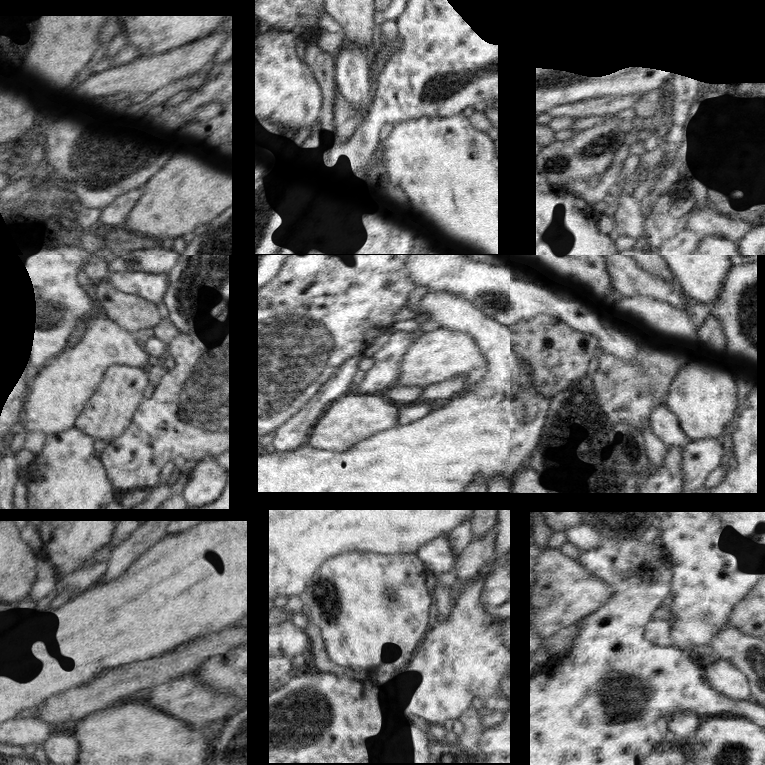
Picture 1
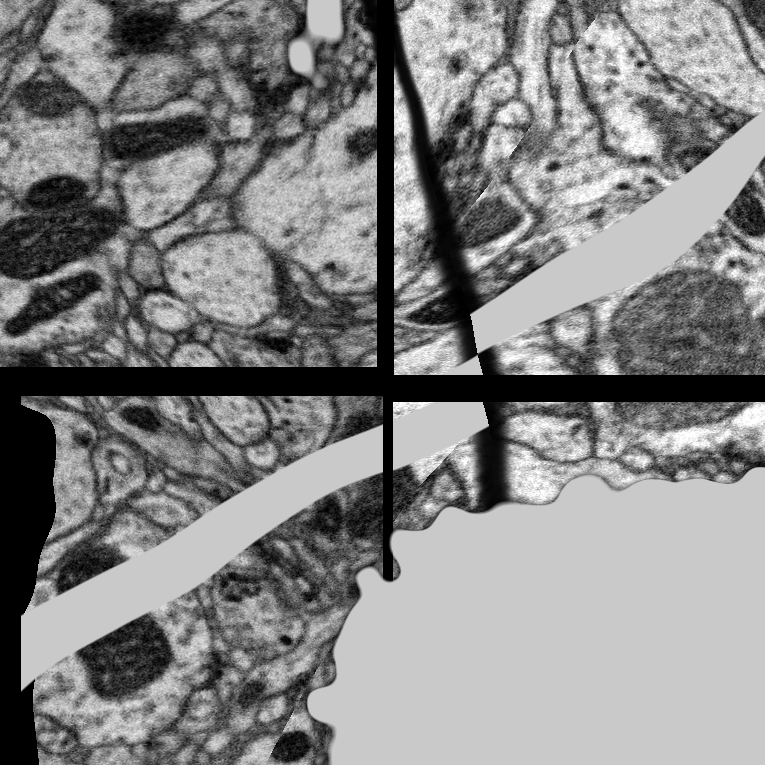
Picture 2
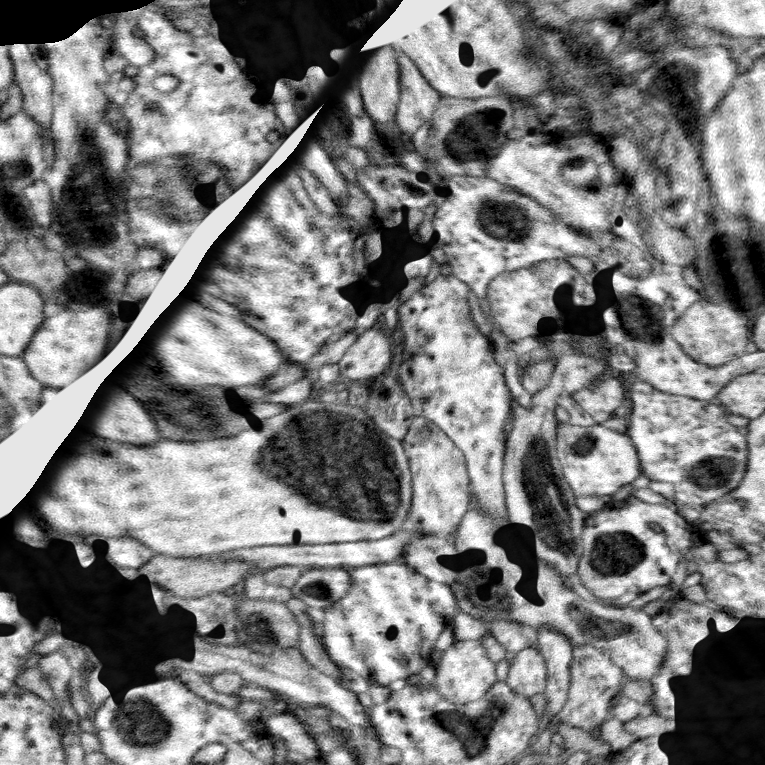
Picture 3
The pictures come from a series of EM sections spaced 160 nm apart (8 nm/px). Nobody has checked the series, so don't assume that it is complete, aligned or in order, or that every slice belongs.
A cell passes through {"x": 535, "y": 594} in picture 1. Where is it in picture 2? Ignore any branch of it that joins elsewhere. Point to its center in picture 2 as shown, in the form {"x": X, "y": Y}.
{"x": 277, "y": 676}

